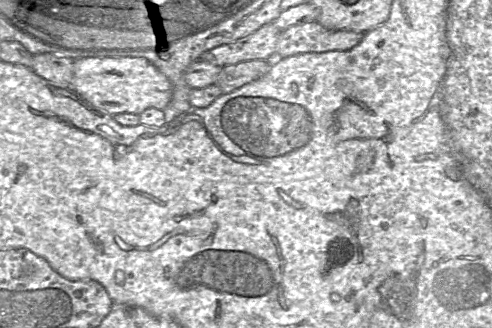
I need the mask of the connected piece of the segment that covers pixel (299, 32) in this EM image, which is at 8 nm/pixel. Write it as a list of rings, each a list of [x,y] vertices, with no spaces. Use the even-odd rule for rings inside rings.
[[[317,21],[294,25],[280,32],[275,57],[283,59],[303,53],[350,50],[363,36],[351,30],[331,30]]]

